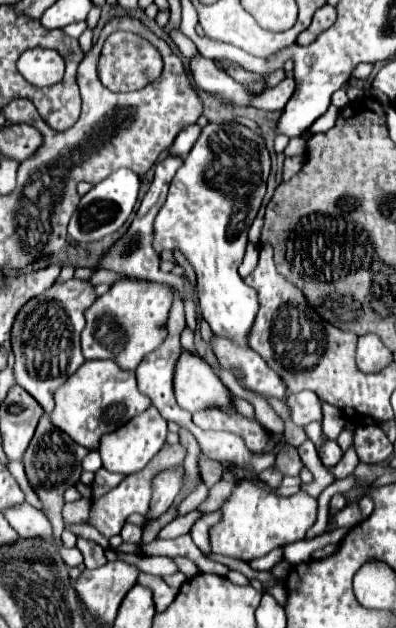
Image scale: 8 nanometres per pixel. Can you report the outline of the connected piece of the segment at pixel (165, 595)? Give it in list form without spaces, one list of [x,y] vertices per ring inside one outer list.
[[[141,574],[141,578],[139,578],[137,582],[139,582],[139,584],[145,584],[145,586],[151,586],[157,612],[163,612],[163,610],[175,600],[175,596],[177,596],[177,590],[173,590],[171,586],[167,586],[163,578],[149,576],[149,574]]]

